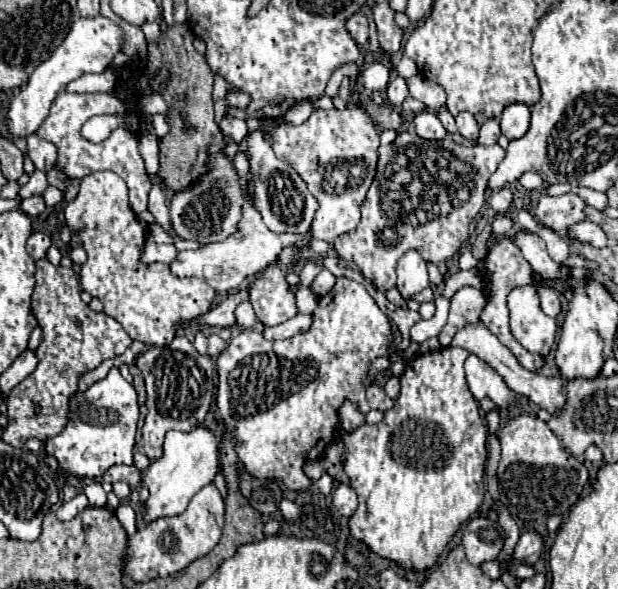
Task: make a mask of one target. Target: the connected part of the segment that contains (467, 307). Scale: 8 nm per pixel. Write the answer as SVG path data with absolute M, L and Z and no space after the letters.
M469 286L459 288L451 300L449 318L439 334L439 344L449 346L457 330L461 330L465 324L477 322L483 306L485 306L485 296L481 290L469 288Z

